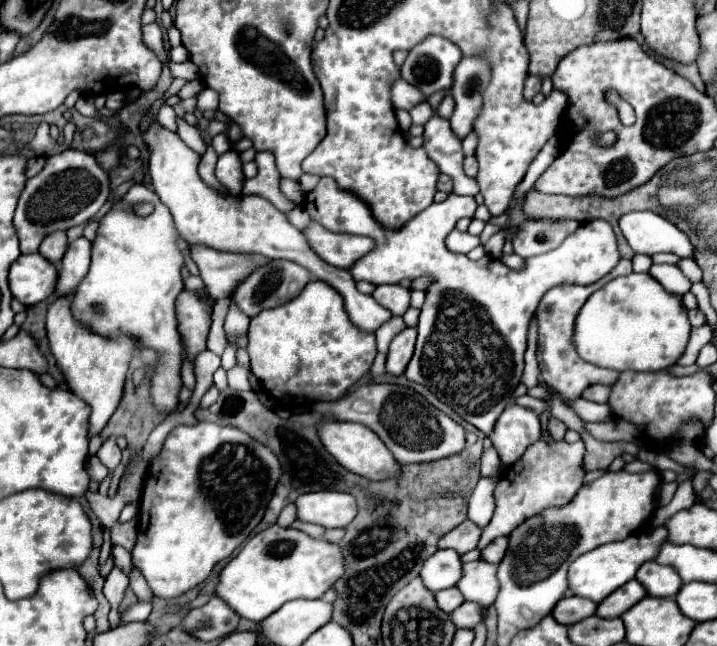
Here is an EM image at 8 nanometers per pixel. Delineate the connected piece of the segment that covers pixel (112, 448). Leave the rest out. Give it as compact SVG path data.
M110 436L106 438L106 442L102 444L102 448L98 450L98 458L102 460L102 464L106 464L110 470L114 470L122 458L122 452L116 444L116 436Z

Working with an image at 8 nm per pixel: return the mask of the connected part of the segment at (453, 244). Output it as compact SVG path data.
M452 230L446 238L446 246L450 252L456 252L456 254L468 254L472 248L476 248L480 244L480 238L478 236L472 236L468 232L458 232L458 230Z

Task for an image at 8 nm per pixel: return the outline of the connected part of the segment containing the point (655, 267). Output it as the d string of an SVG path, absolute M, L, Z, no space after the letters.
M652 264L650 274L672 294L684 296L690 290L690 280L682 274L678 266L672 264Z

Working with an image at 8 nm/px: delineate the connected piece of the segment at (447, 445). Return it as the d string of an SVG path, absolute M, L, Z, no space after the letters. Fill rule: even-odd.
M364 382L340 400L310 404L310 410L322 416L334 416L336 420L348 420L368 426L378 434L380 440L384 440L384 444L400 464L430 462L452 456L462 452L466 444L464 428L458 422L448 418L442 410L436 410L424 396L420 396L412 388L400 384Z

